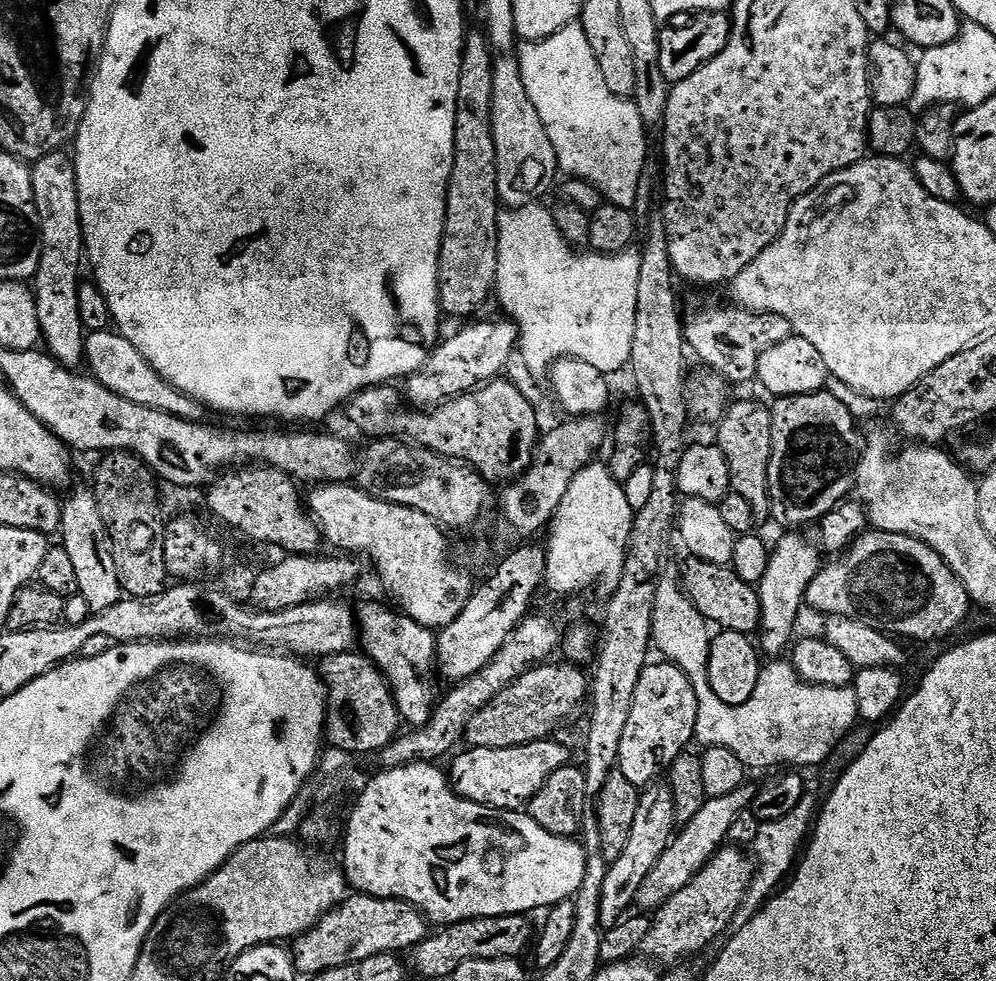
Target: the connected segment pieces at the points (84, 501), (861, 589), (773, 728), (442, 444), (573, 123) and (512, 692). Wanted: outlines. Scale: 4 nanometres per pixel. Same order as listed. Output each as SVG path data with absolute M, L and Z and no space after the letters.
M91 487L80 488L63 505L64 517L60 523L59 535L64 536L62 547L70 554L70 563L74 565L74 574L78 578L80 596L86 598L86 606L90 606L93 614L102 610L110 610L122 599L122 589L118 578L118 565L114 562L114 542L110 542L110 534L106 522L102 522L102 514L98 510L95 491Z
M865 531L854 540L845 552L823 565L819 574L808 587L807 607L816 612L824 612L825 617L845 616L854 618L880 632L887 632L893 638L909 636L912 640L940 640L960 628L960 623L968 616L968 608L973 607L968 591L950 570L950 566L926 542L913 536L897 532Z
M661 575L660 585L656 591L656 605L652 615L652 642L655 651L660 651L665 661L677 664L690 678L690 686L694 686L694 694L698 698L698 718L696 719L695 739L701 740L701 745L710 748L725 748L744 763L745 769L776 768L779 764L784 766L800 766L796 764L820 764L840 743L844 735L858 724L858 698L851 686L846 688L831 688L830 686L814 686L806 684L793 670L791 663L784 658L776 658L765 663L760 669L758 686L754 694L750 694L747 702L742 706L730 706L714 694L708 677L708 653L706 651L706 636L704 616L692 604L692 599L684 591L679 575Z
M505 378L489 380L472 392L448 400L436 408L417 410L406 403L401 389L396 386L377 386L363 388L355 392L346 405L348 420L361 432L372 440L387 440L389 438L403 438L417 448L425 448L452 460L459 460L461 464L475 468L485 480L496 486L504 486L514 480L519 480L532 464L532 456L536 453L537 443L542 435L540 420L536 417L536 408L524 397L524 392L516 384L511 384Z
M579 22L568 24L545 40L529 40L518 48L522 86L542 118L542 126L554 142L556 163L561 173L590 182L614 206L635 209L640 196L640 179L648 160L649 129L638 114L635 100L610 94L598 58L590 50L586 30Z
M545 662L515 680L494 702L470 718L466 740L474 748L505 748L547 740L563 720L568 720L590 696L585 669L571 662Z

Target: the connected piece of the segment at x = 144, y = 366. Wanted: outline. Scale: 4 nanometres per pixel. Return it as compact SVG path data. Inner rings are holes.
M109 330L87 333L84 354L87 371L102 386L106 386L106 390L110 390L130 402L138 402L138 406L150 406L150 410L162 410L166 414L174 414L186 422L205 423L204 405L199 404L194 398L182 394L174 386L170 386L170 382L166 382L166 378L162 378L162 374L158 374L158 370L154 370L154 366L150 366L150 362L146 362L146 358L142 358L142 354L138 354L136 347L119 332Z

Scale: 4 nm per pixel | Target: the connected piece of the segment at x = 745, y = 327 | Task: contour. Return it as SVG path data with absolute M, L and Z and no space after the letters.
M739 306L732 308L700 308L683 317L684 339L687 347L700 360L705 360L707 367L728 381L729 385L753 383L756 380L758 358L770 346L778 346L778 342L786 342L786 338L794 335L790 322L782 318L782 314L769 312L749 312Z

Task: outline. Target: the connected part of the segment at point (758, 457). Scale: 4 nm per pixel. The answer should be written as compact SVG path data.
M740 400L735 404L736 401L718 421L717 428L720 429L717 430L714 440L730 466L731 491L742 494L742 498L750 502L750 510L754 510L757 521L764 522L764 519L767 521L772 515L768 485L772 457L772 410L767 403L759 404L756 400Z

